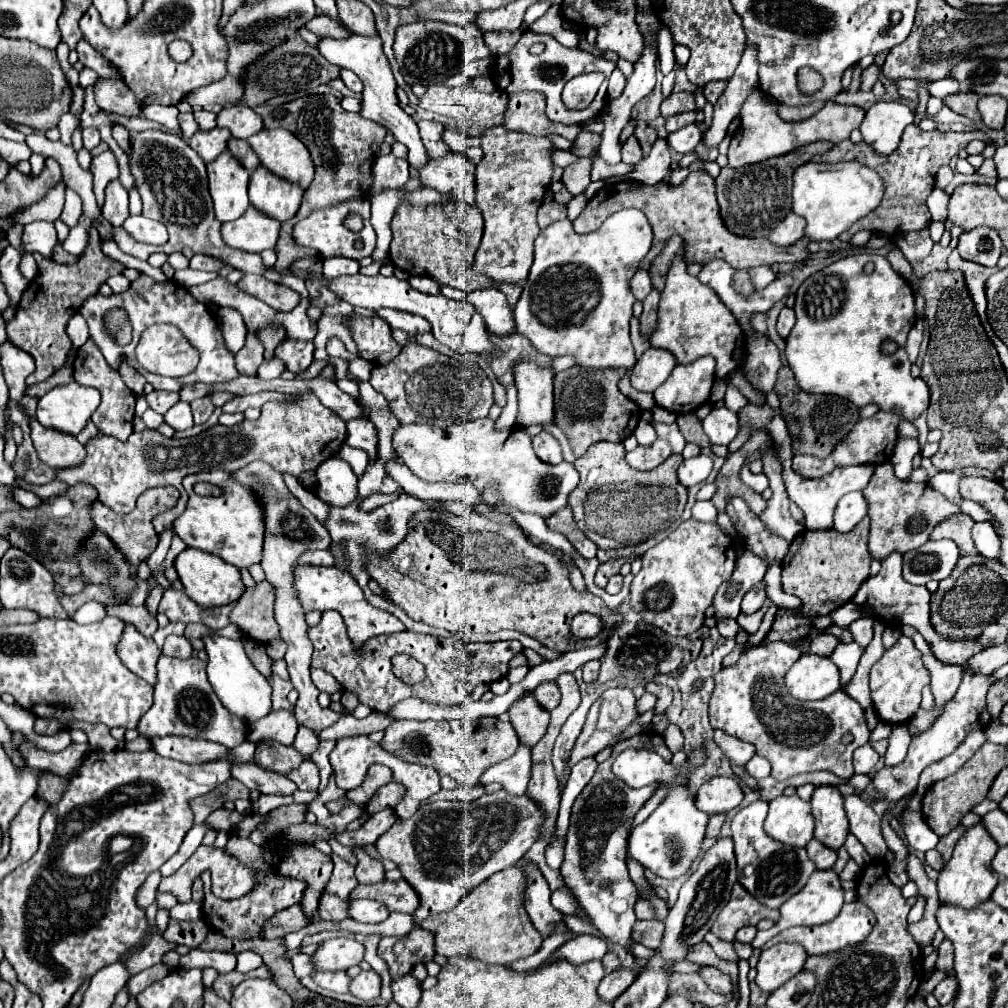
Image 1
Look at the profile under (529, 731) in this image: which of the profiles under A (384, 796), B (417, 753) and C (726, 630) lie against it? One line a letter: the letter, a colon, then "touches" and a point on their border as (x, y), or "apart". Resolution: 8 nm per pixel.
A: apart
B: touches (515, 732)
C: apart

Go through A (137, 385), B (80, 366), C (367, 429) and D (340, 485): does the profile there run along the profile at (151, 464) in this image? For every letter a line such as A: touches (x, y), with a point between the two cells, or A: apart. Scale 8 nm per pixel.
A: apart
B: touches (117, 438)
C: touches (345, 431)
D: touches (324, 461)

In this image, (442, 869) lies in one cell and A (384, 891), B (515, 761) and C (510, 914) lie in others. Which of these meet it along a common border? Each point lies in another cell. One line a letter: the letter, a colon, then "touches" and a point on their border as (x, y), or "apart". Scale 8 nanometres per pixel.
A: touches (415, 894)
B: touches (512, 794)
C: touches (466, 894)

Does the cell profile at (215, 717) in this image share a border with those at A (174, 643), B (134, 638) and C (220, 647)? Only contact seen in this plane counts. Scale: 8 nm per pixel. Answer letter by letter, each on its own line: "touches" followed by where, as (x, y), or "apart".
A: touches (177, 657)
B: touches (156, 669)
C: touches (220, 699)

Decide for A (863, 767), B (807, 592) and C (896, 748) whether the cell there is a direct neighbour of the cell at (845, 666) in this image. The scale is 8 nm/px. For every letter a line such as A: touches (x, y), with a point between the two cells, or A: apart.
A: apart
B: apart
C: apart

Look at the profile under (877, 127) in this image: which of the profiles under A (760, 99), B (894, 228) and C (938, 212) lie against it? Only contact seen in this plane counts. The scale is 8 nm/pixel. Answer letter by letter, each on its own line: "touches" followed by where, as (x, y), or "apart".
A: touches (862, 120)
B: touches (894, 150)
C: apart

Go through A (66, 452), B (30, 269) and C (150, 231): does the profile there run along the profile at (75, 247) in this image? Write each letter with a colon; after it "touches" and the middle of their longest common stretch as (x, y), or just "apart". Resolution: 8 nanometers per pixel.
A: apart
B: apart
C: apart

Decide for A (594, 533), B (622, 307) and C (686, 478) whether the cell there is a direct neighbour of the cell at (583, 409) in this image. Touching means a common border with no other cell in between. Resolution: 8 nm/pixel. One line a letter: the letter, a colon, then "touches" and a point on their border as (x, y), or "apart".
A: touches (598, 442)
B: touches (600, 368)
C: apart

